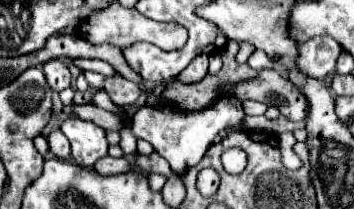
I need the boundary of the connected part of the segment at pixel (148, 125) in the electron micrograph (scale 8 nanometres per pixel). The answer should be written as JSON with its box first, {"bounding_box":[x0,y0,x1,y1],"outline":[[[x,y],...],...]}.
{"bounding_box":[132,97,244,177],"outline":[[[222,97],[202,113],[176,113],[176,111],[172,113],[154,107],[142,107],[132,117],[132,133],[136,139],[144,139],[150,145],[154,145],[156,153],[160,153],[170,163],[174,175],[182,177],[190,167],[202,161],[208,147],[218,139],[220,129],[236,127],[242,119],[244,119],[244,109],[236,97]]]}

